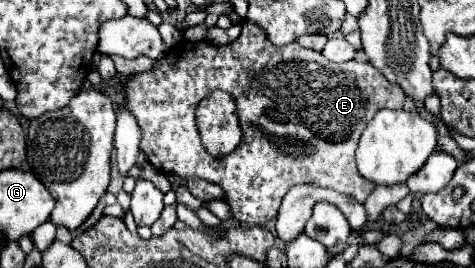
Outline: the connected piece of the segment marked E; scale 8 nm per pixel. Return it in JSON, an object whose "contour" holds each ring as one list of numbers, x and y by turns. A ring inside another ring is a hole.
{"contour":[[250,20,242,22,242,34,230,44,216,46,206,40,182,40,170,48,164,58,156,60,152,70,128,74,120,80,124,80,124,108,136,118,142,130,140,148,150,164,160,172,174,172,182,178,198,176,220,184,226,192,224,200,230,204,234,218,260,226,278,214,278,206,284,194,298,184,330,188,340,194,348,194,358,202,364,202,376,184,358,172,354,158,358,138,368,120,374,118,380,108,402,108,402,102,406,98,402,88,398,84,390,84,368,60,332,64,330,60,324,60,320,52,306,50,296,42,274,46,268,40,264,28],[214,88,226,90,236,98,240,126,244,132,240,148,220,160,214,160,208,156,208,152,204,152,194,120,198,102]]}

